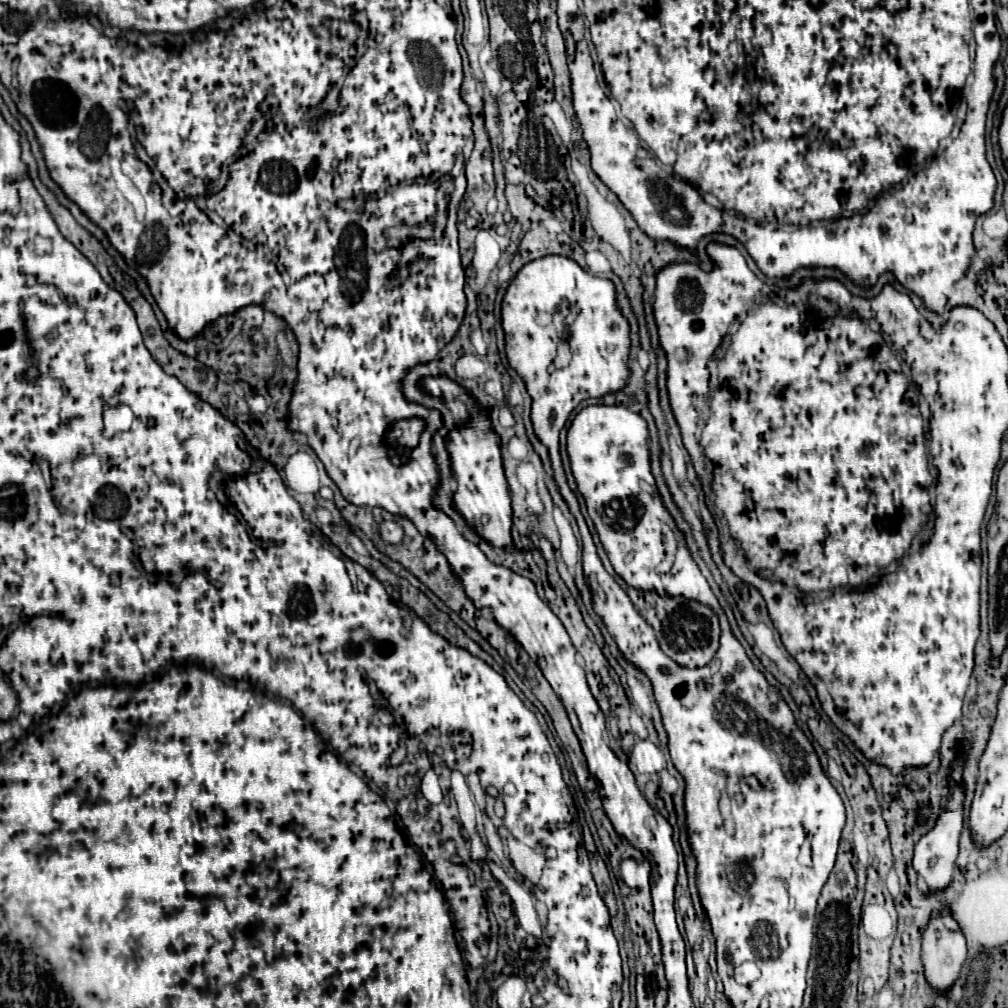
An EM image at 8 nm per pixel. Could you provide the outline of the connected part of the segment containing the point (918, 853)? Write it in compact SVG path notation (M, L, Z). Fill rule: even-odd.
M956 784L952 796L946 800L946 806L944 806L936 826L924 838L920 838L920 842L914 846L912 866L918 872L918 876L924 878L928 892L942 892L952 882L954 860L958 856L958 838L960 838L960 830L962 830L962 802L964 802L964 792L962 792L962 786Z

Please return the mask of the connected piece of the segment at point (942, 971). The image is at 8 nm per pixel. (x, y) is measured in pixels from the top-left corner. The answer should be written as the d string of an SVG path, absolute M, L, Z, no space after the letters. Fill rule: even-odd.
M944 910L940 916L934 916L922 936L922 962L924 962L924 976L930 988L938 994L950 992L956 976L960 976L960 968L966 960L966 940L958 926L958 922L950 916L950 910Z

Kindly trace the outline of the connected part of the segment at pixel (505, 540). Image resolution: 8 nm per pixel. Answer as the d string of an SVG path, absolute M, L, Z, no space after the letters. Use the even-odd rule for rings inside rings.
M446 376L438 378L424 378L422 386L428 394L440 396L446 402L458 398L468 406L470 420L464 428L452 430L448 434L448 452L452 460L452 470L458 480L458 488L454 492L454 506L456 510L478 530L478 534L488 540L496 548L504 548L512 544L510 528L512 528L512 508L510 508L510 492L506 486L504 478L504 468L502 468L502 456L500 456L500 438L498 434L490 428L490 420L486 416L486 410L476 404L476 400L456 382L452 382ZM482 514L490 516L490 522L480 526L478 518Z

